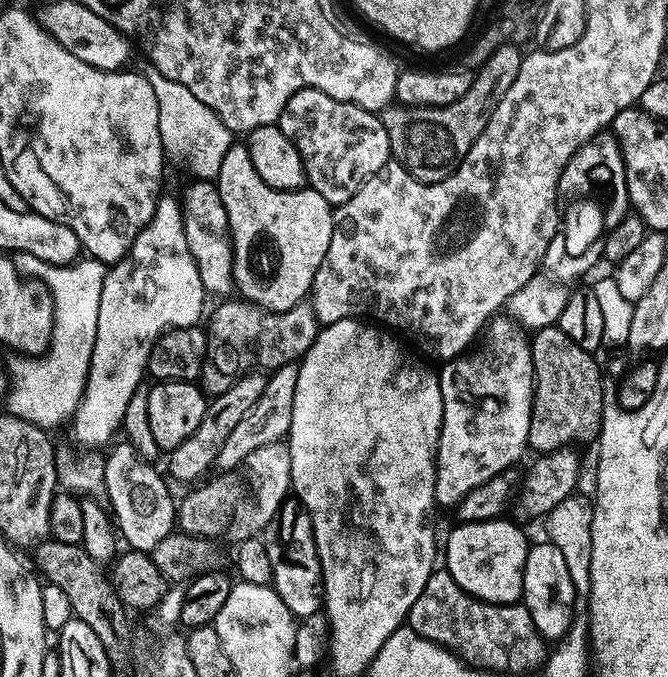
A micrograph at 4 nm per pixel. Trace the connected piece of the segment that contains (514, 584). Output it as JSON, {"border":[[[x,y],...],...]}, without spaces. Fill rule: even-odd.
{"border":[[[508,518],[487,520],[486,522],[457,523],[457,528],[448,536],[448,545],[443,545],[442,560],[445,560],[446,570],[471,596],[485,600],[491,604],[515,604],[524,595],[524,567],[530,547],[530,540],[524,537],[524,532],[516,524],[511,524]]]}

